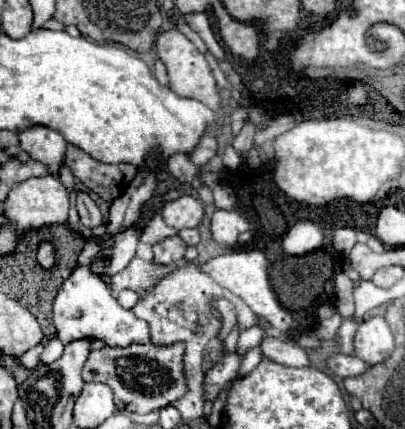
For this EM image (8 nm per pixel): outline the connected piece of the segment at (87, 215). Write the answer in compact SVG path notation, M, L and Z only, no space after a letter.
M78 189L78 193L76 193L76 209L80 213L80 223L84 227L88 227L88 229L94 229L94 227L98 227L98 225L104 223L104 217L102 217L98 205L82 189Z

